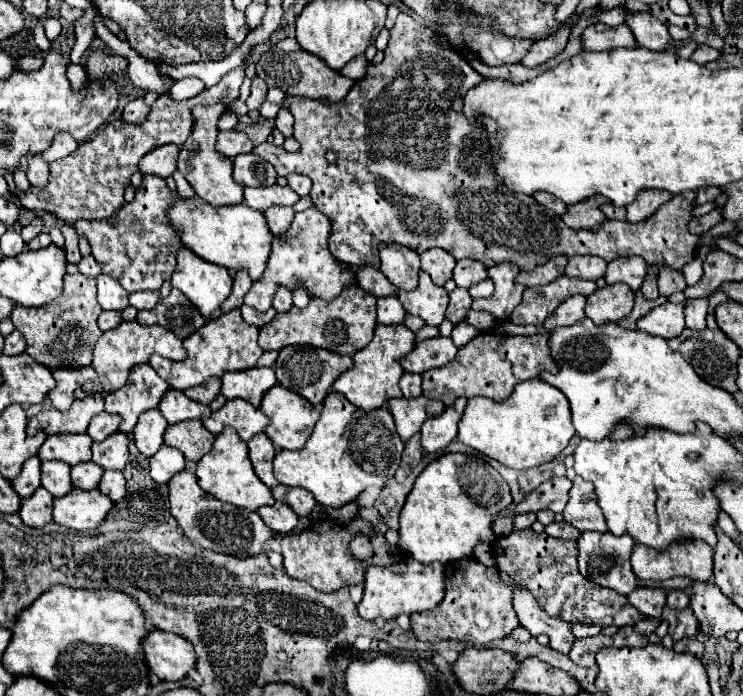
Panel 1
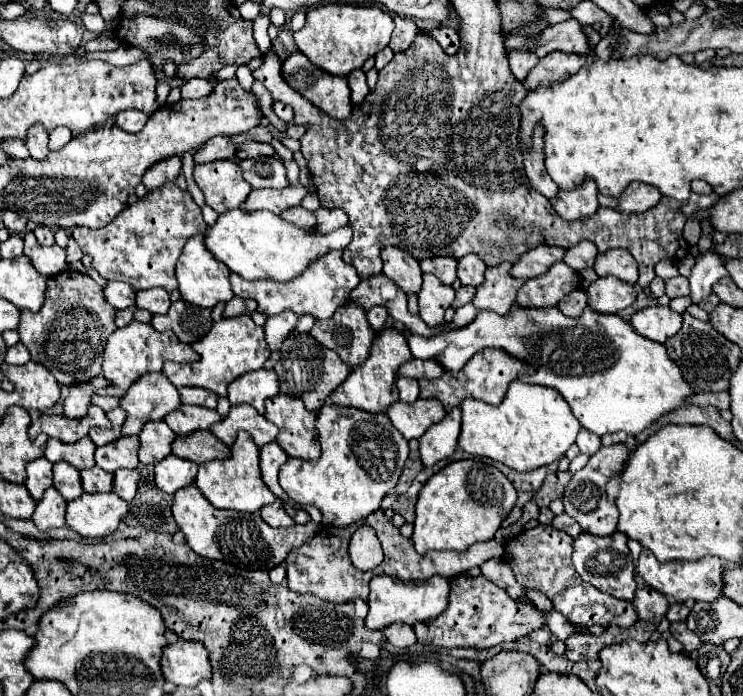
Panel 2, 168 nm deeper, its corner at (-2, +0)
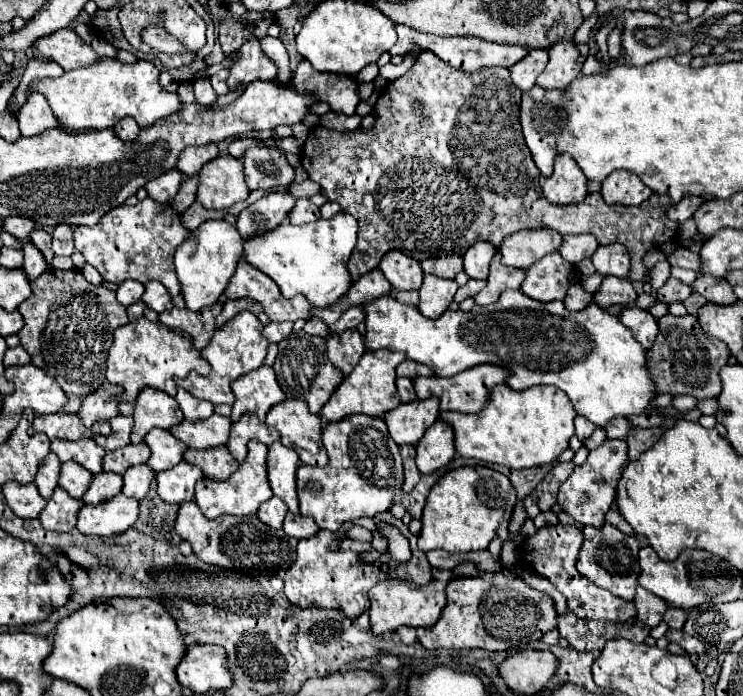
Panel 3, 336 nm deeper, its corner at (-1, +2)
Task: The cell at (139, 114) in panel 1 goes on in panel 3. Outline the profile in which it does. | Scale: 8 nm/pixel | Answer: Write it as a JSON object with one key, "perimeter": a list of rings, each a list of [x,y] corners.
{"perimeter":[[[123,117],[123,119],[119,119],[119,121],[115,123],[113,131],[117,133],[117,137],[129,141],[129,139],[135,139],[141,129],[139,129],[137,121],[133,121],[133,117]]]}

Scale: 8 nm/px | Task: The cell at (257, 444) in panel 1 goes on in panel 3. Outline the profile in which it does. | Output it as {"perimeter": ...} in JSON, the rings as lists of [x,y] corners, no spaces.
{"perimeter":[[[281,441],[269,445],[267,453],[267,477],[273,493],[289,507],[291,513],[299,513],[299,501],[295,491],[295,471],[299,467],[299,457],[293,449],[285,447]]]}

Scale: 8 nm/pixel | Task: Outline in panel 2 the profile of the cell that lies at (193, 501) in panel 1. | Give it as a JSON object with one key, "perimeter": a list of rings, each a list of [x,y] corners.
{"perimeter":[[[190,485],[174,493],[172,515],[176,519],[178,529],[184,533],[186,543],[206,559],[218,559],[230,563],[234,567],[246,569],[274,569],[284,563],[286,555],[314,537],[320,529],[318,523],[310,521],[306,525],[294,525],[286,529],[274,529],[262,521],[258,513],[236,513],[226,509],[216,509],[208,503],[208,499],[198,491],[198,487]]]}

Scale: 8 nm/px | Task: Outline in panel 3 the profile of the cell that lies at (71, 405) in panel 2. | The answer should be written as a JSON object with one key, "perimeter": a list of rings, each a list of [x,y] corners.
{"perimeter":[[[103,383],[97,391],[83,397],[81,399],[81,409],[79,409],[79,417],[81,417],[83,425],[91,427],[99,419],[109,421],[111,417],[115,417],[119,413],[117,411],[117,399],[115,399],[117,393],[121,393],[119,385]]]}

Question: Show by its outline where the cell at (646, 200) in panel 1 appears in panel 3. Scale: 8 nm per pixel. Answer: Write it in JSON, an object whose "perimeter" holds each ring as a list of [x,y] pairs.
{"perimeter":[[[617,171],[611,173],[605,183],[601,185],[601,195],[609,205],[641,205],[647,201],[653,191],[639,181],[635,173],[629,171]]]}

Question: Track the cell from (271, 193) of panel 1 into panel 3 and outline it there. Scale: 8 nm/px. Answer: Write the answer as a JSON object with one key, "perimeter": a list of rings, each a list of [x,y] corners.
{"perimeter":[[[267,193],[239,213],[237,231],[241,237],[251,237],[253,233],[273,229],[273,225],[279,225],[287,217],[293,205],[295,197],[291,193]]]}

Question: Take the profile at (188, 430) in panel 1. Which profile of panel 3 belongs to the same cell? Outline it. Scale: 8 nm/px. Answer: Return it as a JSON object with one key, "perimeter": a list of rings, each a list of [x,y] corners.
{"perimeter":[[[209,447],[209,449],[187,449],[185,461],[197,465],[211,479],[227,479],[237,467],[237,459],[229,453],[227,447]]]}

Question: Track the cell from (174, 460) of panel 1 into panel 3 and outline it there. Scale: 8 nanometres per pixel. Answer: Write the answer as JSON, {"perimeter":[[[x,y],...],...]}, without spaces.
{"perimeter":[[[181,461],[173,469],[157,473],[157,493],[163,501],[181,505],[181,503],[193,499],[195,483],[201,477],[203,477],[201,469],[197,469],[195,465],[191,465],[187,461]]]}

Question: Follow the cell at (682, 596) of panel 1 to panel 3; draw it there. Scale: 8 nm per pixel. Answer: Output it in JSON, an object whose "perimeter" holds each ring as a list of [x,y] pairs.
{"perimeter":[[[669,607],[663,615],[663,621],[671,627],[671,629],[683,629],[683,623],[687,619],[687,613],[683,609],[677,609],[677,607]]]}

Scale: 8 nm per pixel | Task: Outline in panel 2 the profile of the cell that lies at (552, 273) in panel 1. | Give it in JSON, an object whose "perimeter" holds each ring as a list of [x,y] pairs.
{"perimeter":[[[538,245],[526,255],[520,255],[518,263],[512,265],[510,273],[520,279],[532,279],[548,271],[548,267],[556,261],[562,261],[566,249],[562,247],[550,247],[550,245]]]}

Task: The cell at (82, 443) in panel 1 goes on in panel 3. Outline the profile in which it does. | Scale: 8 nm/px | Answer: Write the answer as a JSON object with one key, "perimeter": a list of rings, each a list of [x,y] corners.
{"perimeter":[[[57,439],[57,441],[51,441],[51,451],[59,457],[61,463],[75,461],[91,473],[101,471],[101,459],[105,455],[105,451],[93,439],[79,439],[79,441]]]}

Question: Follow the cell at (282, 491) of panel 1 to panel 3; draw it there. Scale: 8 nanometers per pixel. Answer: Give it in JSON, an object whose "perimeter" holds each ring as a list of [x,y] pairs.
{"perimeter":[[[287,513],[285,521],[283,521],[283,531],[289,533],[291,537],[295,537],[295,539],[305,539],[305,537],[311,537],[313,533],[317,533],[319,527],[311,517]]]}

